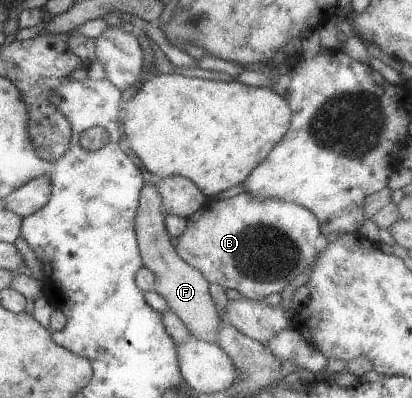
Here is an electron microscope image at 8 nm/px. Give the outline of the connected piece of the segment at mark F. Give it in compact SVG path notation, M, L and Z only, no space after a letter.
M154 181L144 182L139 191L133 221L141 265L153 273L152 290L165 299L167 309L183 321L189 335L194 339L216 344L220 317L208 293L208 282L204 281L200 272L186 265L176 255L174 246L170 245L163 222L165 215L160 211L160 202Z

